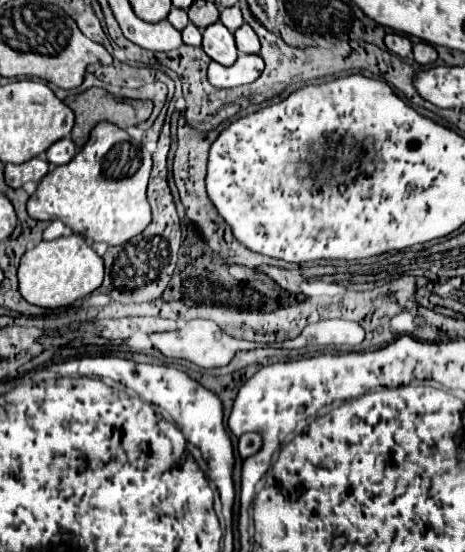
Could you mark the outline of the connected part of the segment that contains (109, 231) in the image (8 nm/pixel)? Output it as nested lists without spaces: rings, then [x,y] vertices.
[[[100,122],[94,126],[86,146],[64,166],[52,168],[36,192],[28,200],[28,214],[34,220],[62,220],[72,234],[80,234],[86,242],[106,242],[108,246],[120,246],[130,238],[138,236],[150,224],[150,204],[146,200],[146,186],[152,168],[150,152],[134,140],[126,130],[114,126],[112,122]]]

